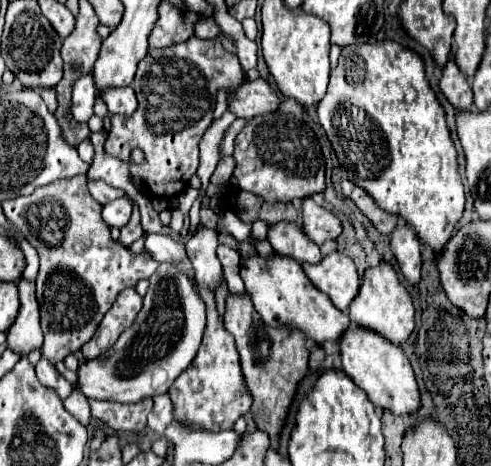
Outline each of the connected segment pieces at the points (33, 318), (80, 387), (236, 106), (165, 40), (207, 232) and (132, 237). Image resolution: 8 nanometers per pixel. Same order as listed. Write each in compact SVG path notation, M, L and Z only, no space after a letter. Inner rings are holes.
M21 277L17 281L21 309L19 319L7 333L7 345L21 355L27 355L31 349L43 345L43 331L39 325L39 303L35 297L35 281Z
M165 263L159 265L159 271L149 281L151 287L143 299L143 309L115 345L99 355L101 365L95 365L95 359L79 365L75 389L85 397L137 403L145 397L167 393L171 383L195 357L205 329L205 307L199 293L177 267Z
M257 79L253 83L245 81L241 89L229 99L229 111L245 119L253 119L257 115L277 111L279 105L281 105L281 99L265 79Z
M163 1L159 5L159 23L151 33L149 47L171 47L175 43L183 43L195 35L195 23L201 19L199 13L185 11L181 13L171 3Z
M201 227L195 235L191 235L185 243L187 257L193 263L195 277L201 285L209 287L211 291L223 279L223 267L217 259L217 231Z
M133 205L133 215L131 215L129 223L121 229L119 241L121 241L125 247L129 247L129 245L131 245L133 241L137 241L141 235L143 235L143 229L141 229L141 223L139 223L139 207Z

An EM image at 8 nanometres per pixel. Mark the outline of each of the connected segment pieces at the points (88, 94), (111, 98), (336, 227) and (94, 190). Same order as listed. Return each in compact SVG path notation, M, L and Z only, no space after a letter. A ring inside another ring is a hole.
M87 73L79 77L73 85L71 113L75 121L87 123L87 119L93 115L93 103L95 103L95 81L93 81L93 75Z
M107 87L107 91L101 93L101 99L109 107L109 111L115 115L131 115L137 107L137 99L131 87Z
M305 199L303 201L303 229L317 245L323 245L329 239L337 239L343 231L343 225L331 211L317 205L313 199Z
M89 181L87 187L91 196L102 205L117 199L117 197L125 197L123 189L112 187L104 181Z

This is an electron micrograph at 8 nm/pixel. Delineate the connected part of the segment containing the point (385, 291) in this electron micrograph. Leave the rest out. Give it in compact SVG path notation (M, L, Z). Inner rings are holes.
M381 261L375 267L367 267L363 273L363 279L361 279L359 293L351 301L351 307L349 307L351 323L361 325L361 327L369 327L375 333L387 337L391 343L399 345L413 331L413 315L415 315L415 309L413 309L411 295L403 287L403 283L399 281L397 271L387 261Z

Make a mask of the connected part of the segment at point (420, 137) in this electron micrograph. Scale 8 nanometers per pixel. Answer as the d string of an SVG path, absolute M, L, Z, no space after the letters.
M397 41L343 47L317 115L347 179L367 189L381 209L409 223L435 253L441 251L459 227L465 191L445 111L427 81L423 57Z

